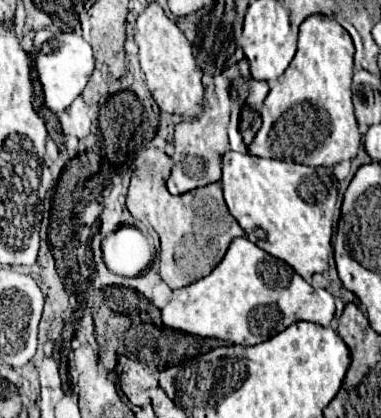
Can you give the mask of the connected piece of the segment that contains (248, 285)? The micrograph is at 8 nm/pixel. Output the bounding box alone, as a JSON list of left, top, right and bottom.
[161,237,335,347]

